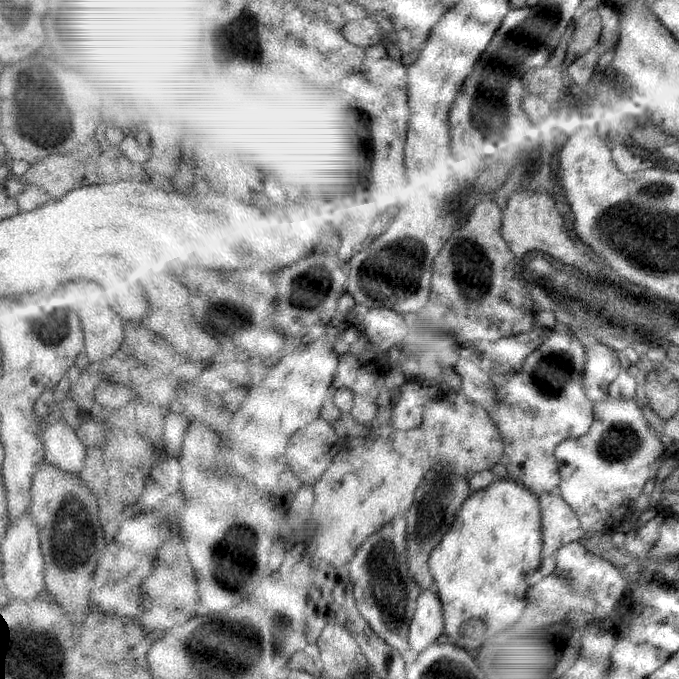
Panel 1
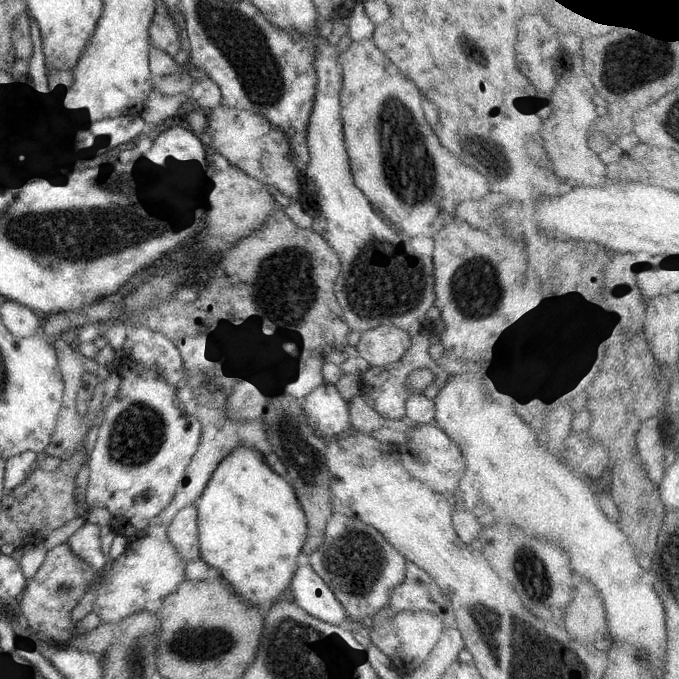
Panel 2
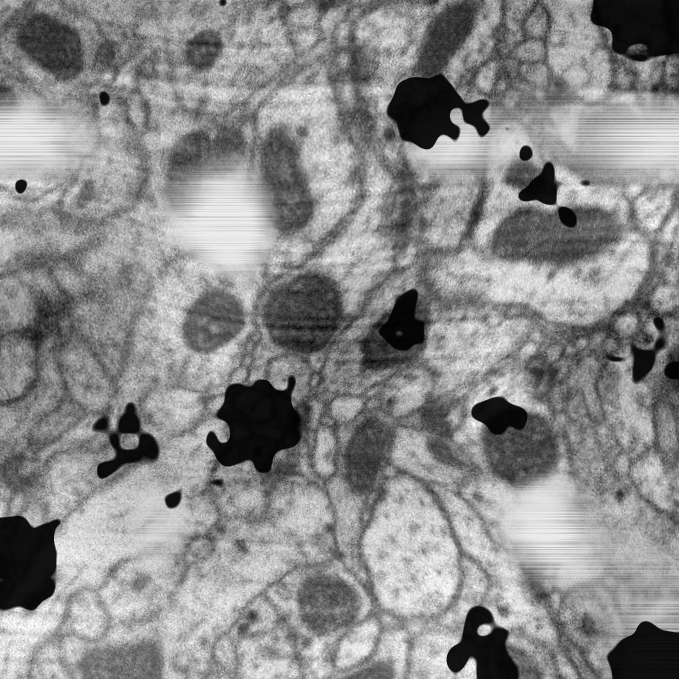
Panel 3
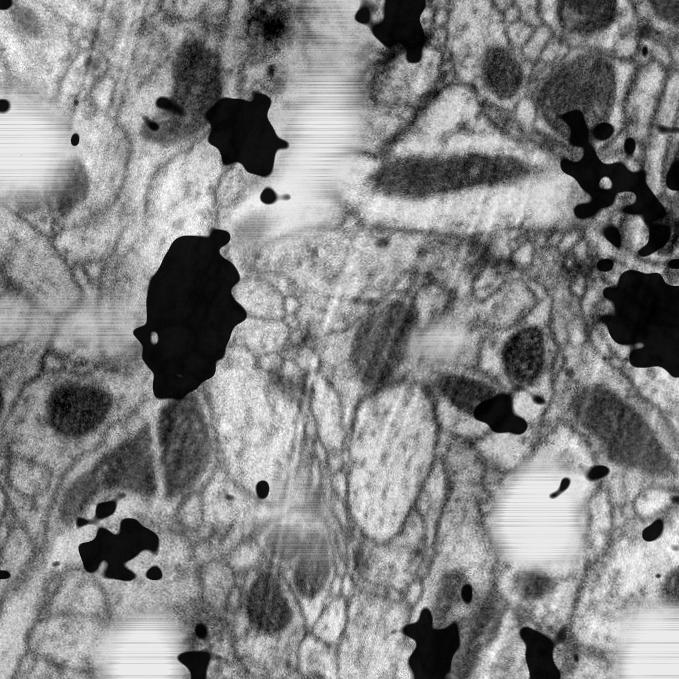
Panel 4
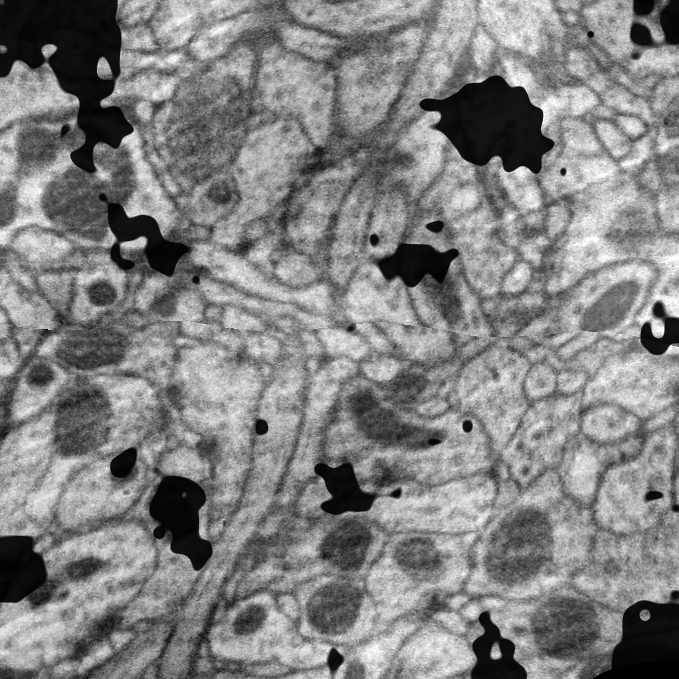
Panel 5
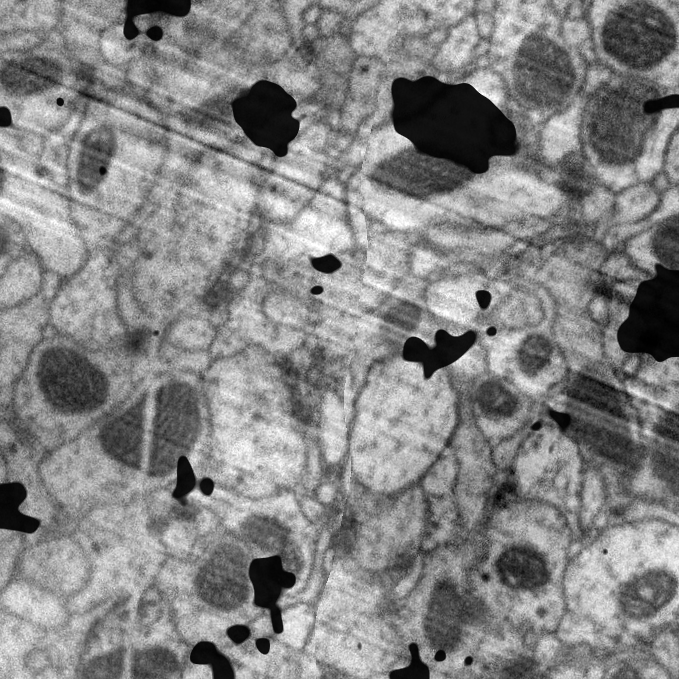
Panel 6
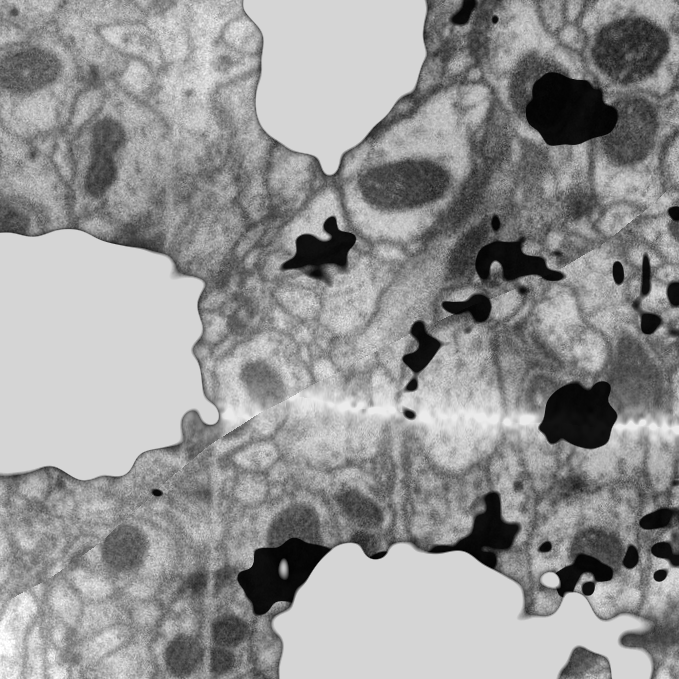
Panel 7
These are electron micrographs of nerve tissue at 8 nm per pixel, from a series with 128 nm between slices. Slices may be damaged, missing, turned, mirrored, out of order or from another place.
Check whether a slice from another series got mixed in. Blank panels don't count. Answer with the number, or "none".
5

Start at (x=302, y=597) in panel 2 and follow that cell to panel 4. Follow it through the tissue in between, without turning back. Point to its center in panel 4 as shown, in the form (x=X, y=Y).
(x=333, y=623)

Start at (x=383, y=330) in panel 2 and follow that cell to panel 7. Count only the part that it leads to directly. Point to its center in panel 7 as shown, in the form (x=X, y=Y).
(x=301, y=303)

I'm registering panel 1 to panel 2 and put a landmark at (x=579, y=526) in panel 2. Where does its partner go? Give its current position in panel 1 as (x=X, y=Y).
(x=181, y=510)

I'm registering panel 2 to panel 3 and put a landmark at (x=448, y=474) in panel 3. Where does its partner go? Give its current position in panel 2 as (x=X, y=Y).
(x=194, y=437)

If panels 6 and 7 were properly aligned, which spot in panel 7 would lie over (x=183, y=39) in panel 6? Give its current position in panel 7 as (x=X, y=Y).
(x=180, y=30)

